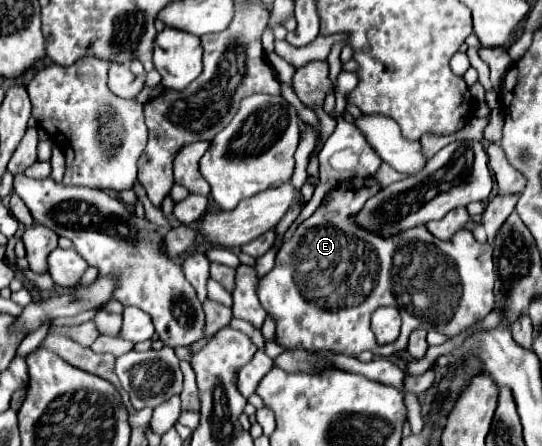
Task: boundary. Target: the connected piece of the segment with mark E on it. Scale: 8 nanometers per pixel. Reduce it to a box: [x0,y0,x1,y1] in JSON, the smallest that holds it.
[260,177,496,357]

